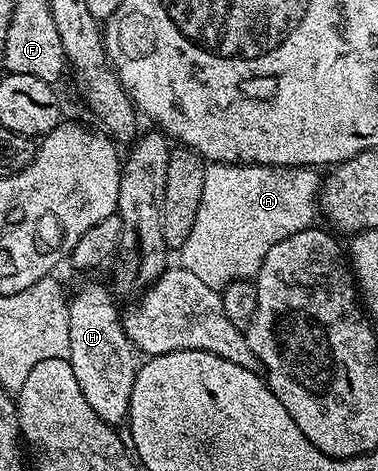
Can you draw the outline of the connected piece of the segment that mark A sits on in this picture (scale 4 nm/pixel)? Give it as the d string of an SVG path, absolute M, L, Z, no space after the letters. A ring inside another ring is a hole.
M208 164L201 207L197 207L193 231L189 231L181 250L182 268L218 290L234 281L255 278L269 247L277 247L281 239L316 224L321 177L315 173L311 167Z

